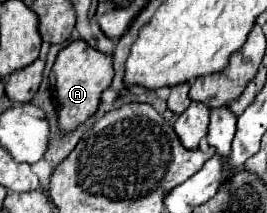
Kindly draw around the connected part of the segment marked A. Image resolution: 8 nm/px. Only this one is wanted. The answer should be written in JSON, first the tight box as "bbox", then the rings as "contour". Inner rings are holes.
{"bbox":[49,39,113,133],"contour":[[[75,39],[71,45],[59,51],[55,65],[51,69],[49,81],[51,81],[49,85],[53,91],[53,99],[57,103],[59,129],[63,133],[71,133],[97,113],[101,95],[113,81],[113,61],[109,55],[103,55],[97,49],[91,49],[83,39]]]}

